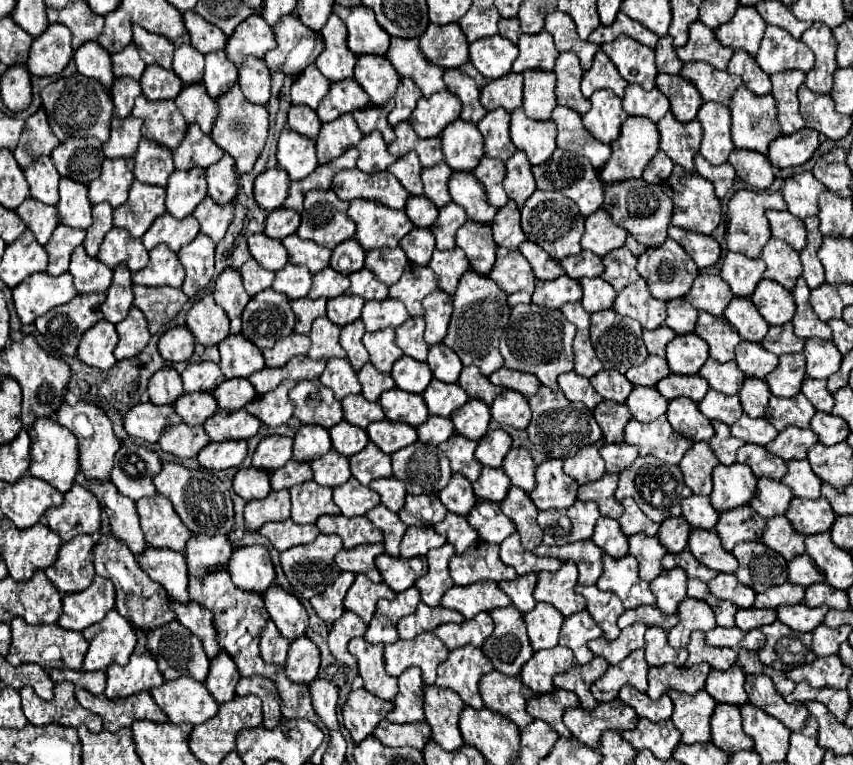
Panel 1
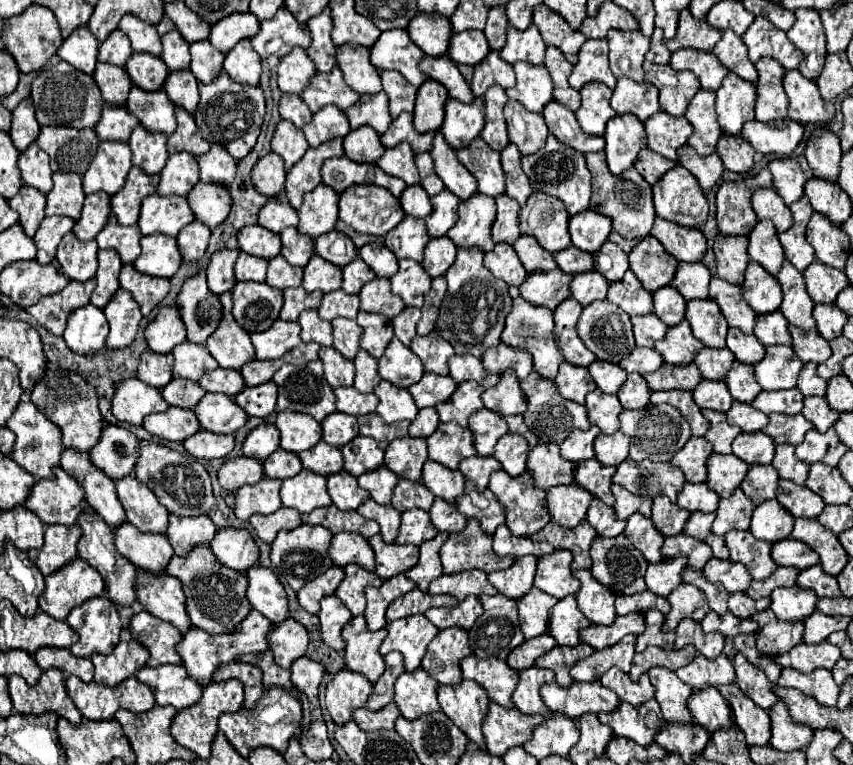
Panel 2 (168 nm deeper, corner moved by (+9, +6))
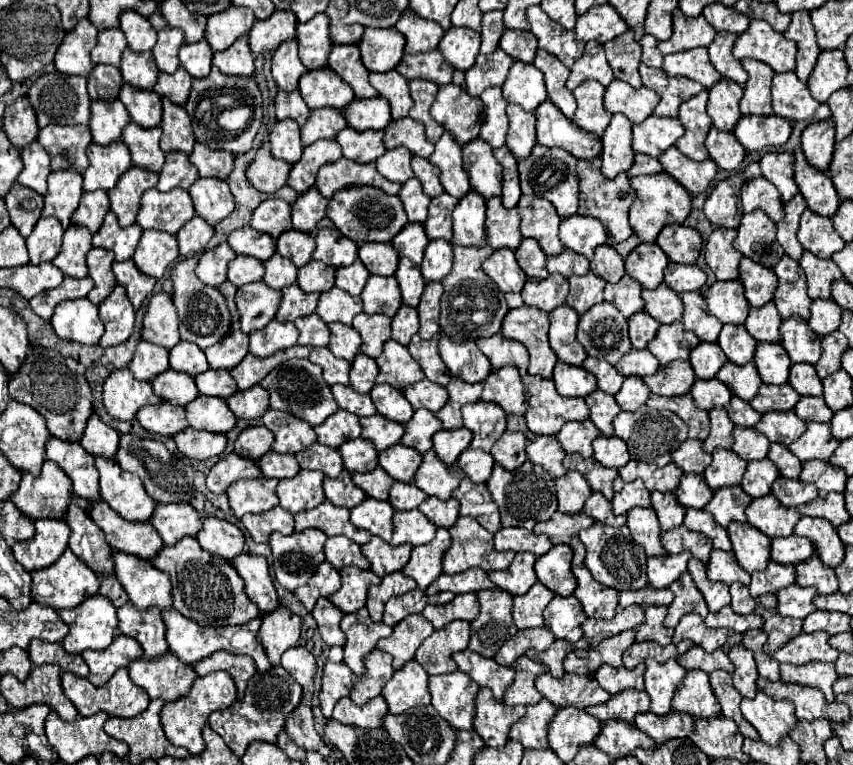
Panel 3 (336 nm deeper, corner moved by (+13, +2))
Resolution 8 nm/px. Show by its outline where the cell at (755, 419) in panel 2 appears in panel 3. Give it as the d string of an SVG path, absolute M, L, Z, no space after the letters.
M732 395L732 401L728 405L728 415L734 421L734 425L738 425L738 427L754 427L762 419L762 413L752 409L750 403L742 401L736 395Z

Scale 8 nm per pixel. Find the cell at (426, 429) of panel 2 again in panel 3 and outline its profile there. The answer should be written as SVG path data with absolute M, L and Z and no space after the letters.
M416 409L412 419L404 423L404 429L406 431L400 443L406 447L414 447L420 453L426 453L432 447L432 435L442 429L442 423L432 411Z

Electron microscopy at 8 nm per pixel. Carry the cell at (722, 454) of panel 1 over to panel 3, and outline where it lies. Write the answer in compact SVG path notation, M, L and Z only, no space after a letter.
M710 409L710 421L712 421L712 427L710 427L710 435L706 437L704 441L704 451L712 453L716 447L726 447L730 449L732 447L732 421L726 413L726 409Z

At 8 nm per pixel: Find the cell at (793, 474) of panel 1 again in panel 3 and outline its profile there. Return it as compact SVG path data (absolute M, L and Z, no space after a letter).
M772 443L770 451L768 451L768 457L778 465L782 477L788 477L788 479L798 479L800 477L802 463L786 445Z

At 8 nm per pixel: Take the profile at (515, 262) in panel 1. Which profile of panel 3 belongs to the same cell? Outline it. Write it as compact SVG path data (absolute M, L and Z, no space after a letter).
M498 249L484 261L484 273L502 289L504 293L520 293L526 283L526 273L516 263L514 251Z

